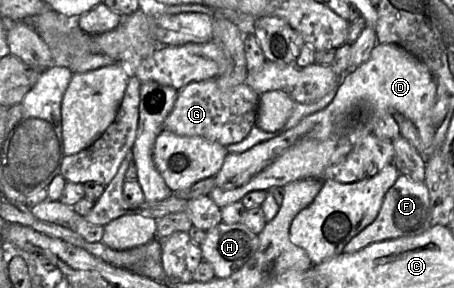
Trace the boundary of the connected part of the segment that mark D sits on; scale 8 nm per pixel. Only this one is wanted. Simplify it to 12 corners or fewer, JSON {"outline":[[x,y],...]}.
{"outline":[[377,43],[327,107],[242,153],[208,196],[319,179],[400,113],[429,148],[437,82]]}

